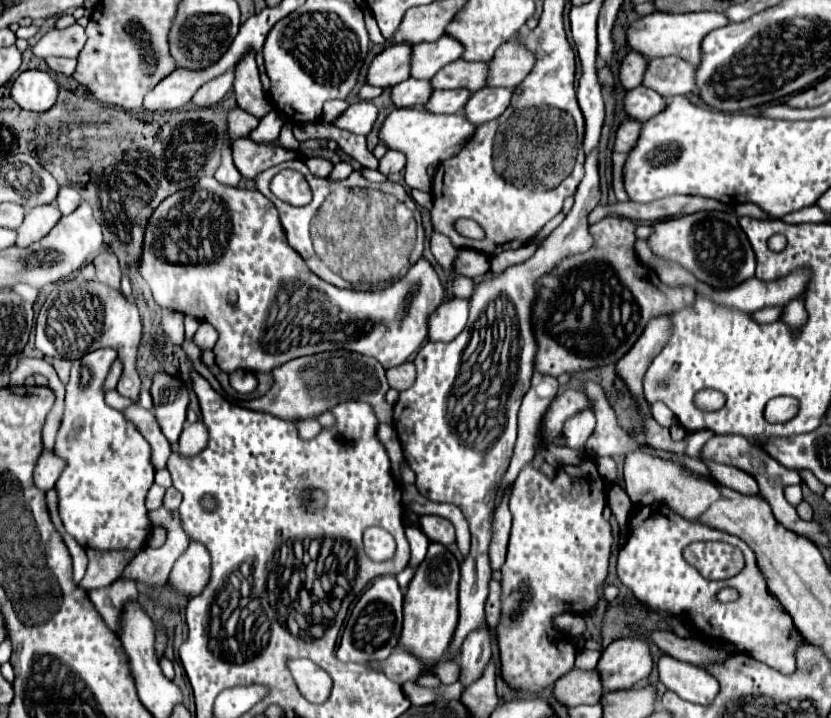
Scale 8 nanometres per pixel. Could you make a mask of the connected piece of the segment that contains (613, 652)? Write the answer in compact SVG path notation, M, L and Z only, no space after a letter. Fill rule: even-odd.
M622 637L604 649L596 669L602 675L600 679L606 691L628 689L650 675L654 667L650 645L642 637Z

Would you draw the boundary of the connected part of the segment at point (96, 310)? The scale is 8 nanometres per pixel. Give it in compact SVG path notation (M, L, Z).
M70 279L58 283L40 309L36 325L36 349L40 349L48 357L60 359L82 359L82 355L100 347L116 349L122 359L124 371L116 391L136 401L140 393L140 379L136 373L136 349L140 331L142 327L138 307L132 301L124 299L120 291L104 287L96 281Z

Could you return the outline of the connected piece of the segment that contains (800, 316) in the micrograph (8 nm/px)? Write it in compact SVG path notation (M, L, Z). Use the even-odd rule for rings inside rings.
M804 295L794 297L794 299L786 305L786 311L784 311L784 315L782 315L782 321L784 321L784 323L790 323L790 327L794 327L794 329L798 329L798 327L806 321Z

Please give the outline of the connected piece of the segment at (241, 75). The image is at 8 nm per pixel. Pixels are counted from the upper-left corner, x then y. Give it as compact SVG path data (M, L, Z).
M248 53L236 65L234 93L236 93L238 107L252 113L258 119L266 117L272 111L272 105L266 99L260 77L258 77L258 67L256 67L256 61L254 61L254 53Z

